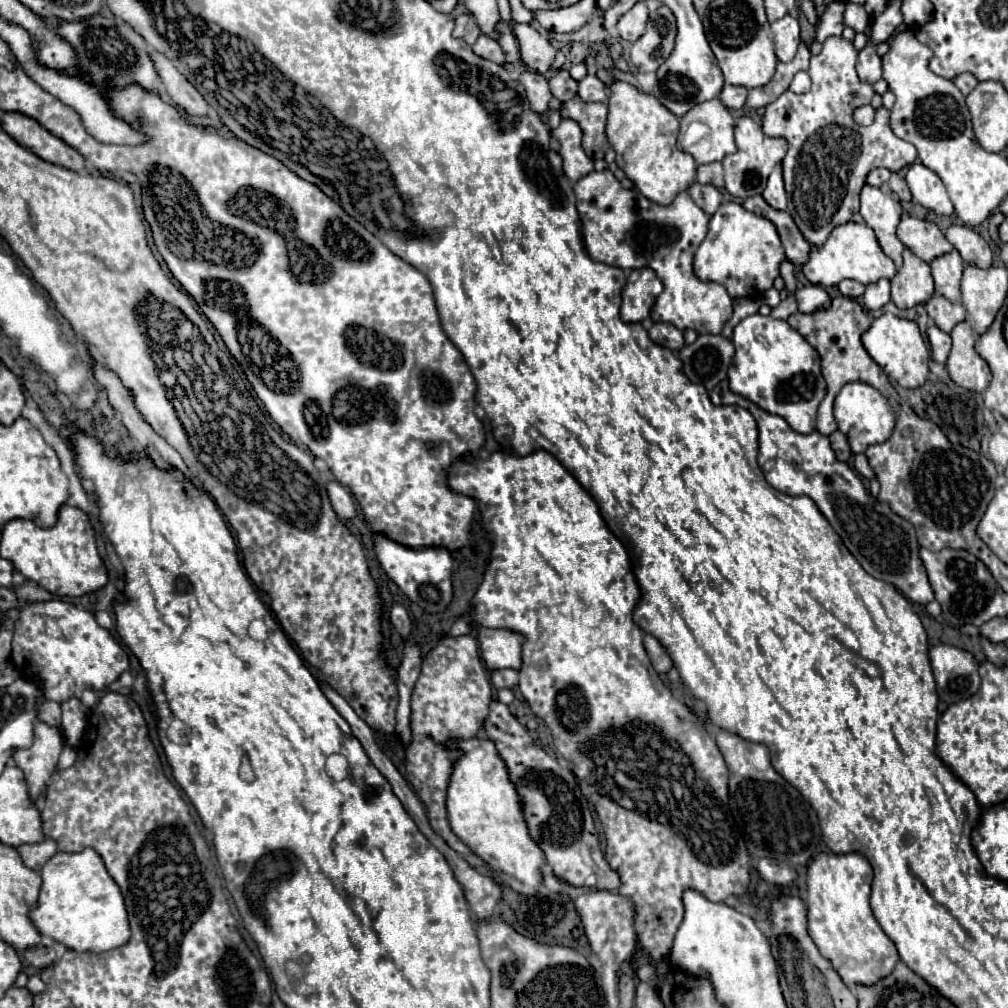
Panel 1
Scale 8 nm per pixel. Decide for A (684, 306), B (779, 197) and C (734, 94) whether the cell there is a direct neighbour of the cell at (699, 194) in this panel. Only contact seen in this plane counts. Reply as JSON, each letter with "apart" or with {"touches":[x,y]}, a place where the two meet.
{"A":{"touches":[697,205]},"B":"apart","C":"apart"}

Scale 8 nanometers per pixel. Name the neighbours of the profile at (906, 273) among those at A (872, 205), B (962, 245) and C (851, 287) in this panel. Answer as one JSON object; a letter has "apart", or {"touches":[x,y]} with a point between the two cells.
{"A":{"touches":[902,259]},"B":"apart","C":"apart"}

